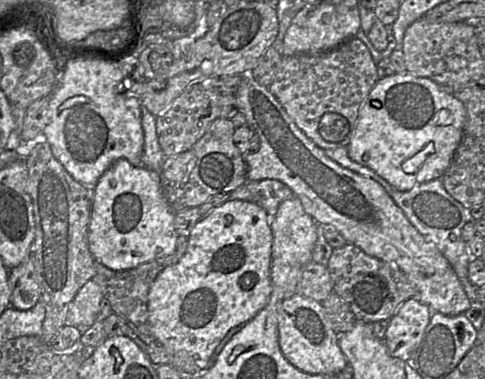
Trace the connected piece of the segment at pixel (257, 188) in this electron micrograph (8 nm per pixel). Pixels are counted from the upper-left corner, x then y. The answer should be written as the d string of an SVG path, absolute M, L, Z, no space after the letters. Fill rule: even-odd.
M276 179L247 181L235 189L235 195L237 200L259 204L270 218L276 215L282 201L295 196L287 185Z

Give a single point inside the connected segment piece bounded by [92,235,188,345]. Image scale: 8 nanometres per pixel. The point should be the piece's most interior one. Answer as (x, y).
(127, 291)

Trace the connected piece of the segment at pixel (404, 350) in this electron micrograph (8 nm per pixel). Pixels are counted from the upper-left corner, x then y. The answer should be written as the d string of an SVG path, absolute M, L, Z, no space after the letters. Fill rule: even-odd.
M416 298L403 302L388 321L384 341L390 355L404 362L413 357L433 311Z

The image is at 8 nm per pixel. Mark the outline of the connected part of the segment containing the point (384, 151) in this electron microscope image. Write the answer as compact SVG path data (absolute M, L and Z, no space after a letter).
M396 73L376 81L362 103L352 137L347 146L354 162L368 167L398 191L409 191L415 185L441 179L459 146L467 118L464 104L453 93L426 77Z

